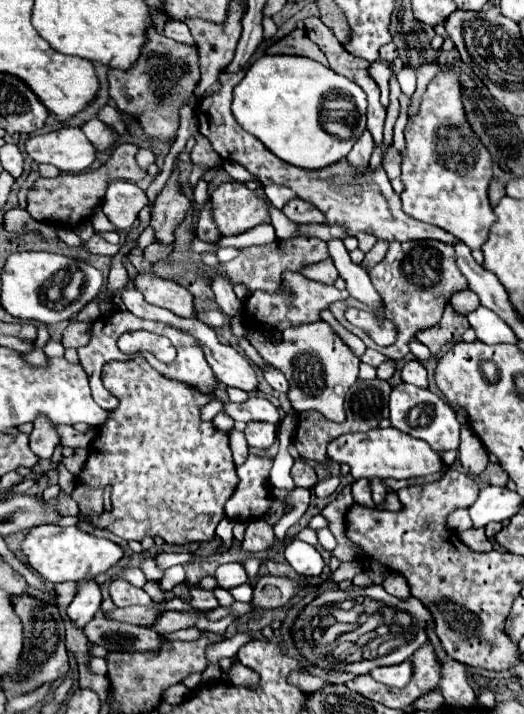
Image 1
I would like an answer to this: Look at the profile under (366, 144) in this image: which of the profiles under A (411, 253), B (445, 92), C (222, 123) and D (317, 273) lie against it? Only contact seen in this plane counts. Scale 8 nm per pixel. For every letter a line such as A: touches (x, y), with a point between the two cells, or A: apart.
A: apart
B: apart
C: touches (354, 166)
D: apart

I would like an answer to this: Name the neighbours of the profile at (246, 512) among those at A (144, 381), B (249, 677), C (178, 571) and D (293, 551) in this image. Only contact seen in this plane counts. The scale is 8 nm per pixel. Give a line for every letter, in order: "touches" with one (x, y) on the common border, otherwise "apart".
A: touches (234, 490)
B: apart
C: apart
D: apart

